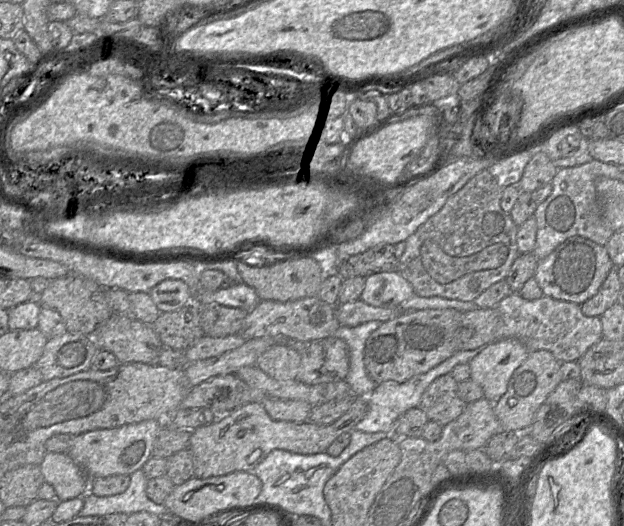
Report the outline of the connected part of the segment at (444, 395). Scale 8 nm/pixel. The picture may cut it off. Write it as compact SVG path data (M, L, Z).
M446 374L435 379L422 395L420 407L428 416L429 420L440 423L442 426L455 420L464 411L468 403L464 402L458 395L459 383Z

